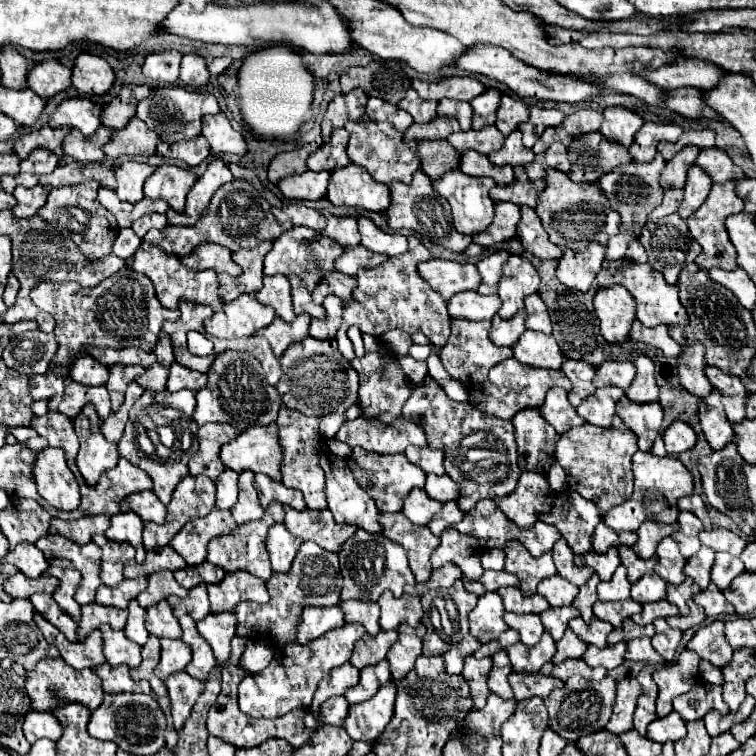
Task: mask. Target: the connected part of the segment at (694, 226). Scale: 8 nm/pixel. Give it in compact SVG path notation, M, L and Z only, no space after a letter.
M727 182L727 184L713 184L711 194L707 196L707 200L701 204L701 208L697 208L691 216L689 216L689 230L691 236L701 244L701 254L697 256L697 264L699 268L723 268L723 270L735 270L735 248L729 240L729 234L725 230L725 218L731 214L739 214L743 210L743 200L735 194L735 182Z

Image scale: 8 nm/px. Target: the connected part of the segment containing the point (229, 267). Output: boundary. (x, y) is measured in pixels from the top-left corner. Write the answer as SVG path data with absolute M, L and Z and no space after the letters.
M199 244L191 254L183 256L181 262L187 268L195 270L215 270L215 272L227 272L229 276L239 276L241 268L231 260L231 250L221 244Z

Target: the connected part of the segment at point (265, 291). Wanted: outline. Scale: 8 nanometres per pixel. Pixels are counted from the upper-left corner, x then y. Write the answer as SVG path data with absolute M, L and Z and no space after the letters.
M263 276L263 288L255 294L255 298L261 304L271 304L279 318L291 322L295 318L293 304L291 304L291 292L289 292L289 280L285 276Z

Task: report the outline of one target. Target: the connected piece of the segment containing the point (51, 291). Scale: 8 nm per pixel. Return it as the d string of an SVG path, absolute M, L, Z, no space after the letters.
M123 268L123 272L115 272L115 276L109 276L103 280L103 284L95 288L81 288L75 282L39 282L31 292L29 298L33 304L45 312L49 312L57 326L55 326L55 338L59 342L57 354L51 360L51 366L59 376L67 376L69 364L77 358L77 350L81 346L99 346L99 348L143 348L153 350L153 344L157 344L161 324L171 318L179 318L179 310L165 310L161 302L155 296L153 282L137 272L131 272L129 268Z

